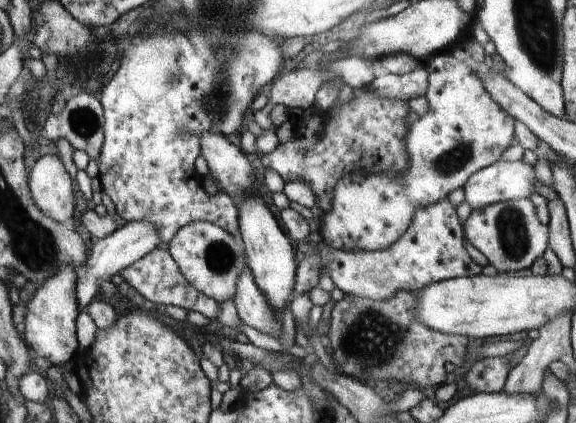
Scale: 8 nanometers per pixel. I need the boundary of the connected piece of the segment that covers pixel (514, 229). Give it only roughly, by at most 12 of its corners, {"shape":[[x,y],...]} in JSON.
{"shape":[[529,197],[472,210],[466,239],[499,274],[549,248]]}

